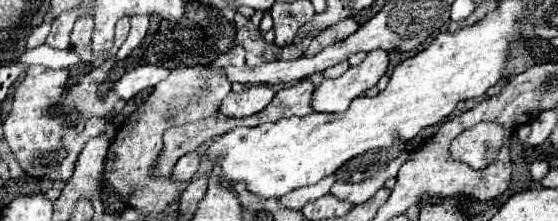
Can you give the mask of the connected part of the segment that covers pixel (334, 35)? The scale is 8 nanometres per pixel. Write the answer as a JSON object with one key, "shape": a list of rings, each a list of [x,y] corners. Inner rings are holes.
{"shape":[[[348,17],[348,19],[344,19],[344,21],[336,23],[336,25],[332,25],[332,27],[320,31],[318,35],[314,35],[312,43],[306,47],[304,57],[308,57],[308,55],[316,55],[316,53],[322,51],[324,47],[328,47],[328,45],[332,45],[332,43],[338,43],[338,41],[350,37],[358,27],[360,27],[360,25],[356,23],[356,19]]]}

